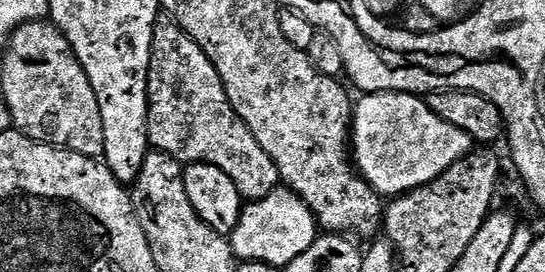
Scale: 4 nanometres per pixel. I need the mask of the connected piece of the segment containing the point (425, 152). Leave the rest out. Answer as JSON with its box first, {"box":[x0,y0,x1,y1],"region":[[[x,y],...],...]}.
{"box":[349,94,469,197],"region":[[[364,94],[359,103],[353,107],[353,118],[349,128],[350,134],[355,135],[355,163],[363,174],[363,179],[379,195],[398,197],[415,191],[426,183],[432,183],[438,175],[448,171],[458,159],[468,154],[469,136],[445,123],[437,115],[418,111],[414,94]]]}

